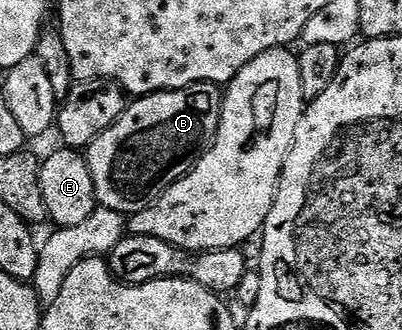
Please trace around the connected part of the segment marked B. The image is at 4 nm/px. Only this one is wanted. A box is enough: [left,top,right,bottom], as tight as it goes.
[85,83,224,217]

